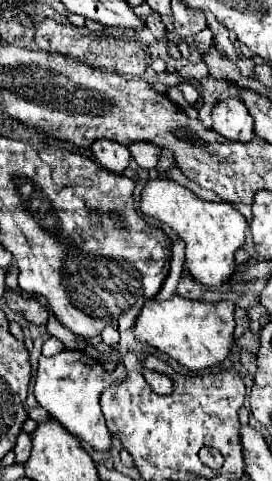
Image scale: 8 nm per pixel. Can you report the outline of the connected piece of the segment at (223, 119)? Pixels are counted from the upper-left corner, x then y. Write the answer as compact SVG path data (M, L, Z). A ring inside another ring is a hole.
M239 98L219 100L213 108L213 130L237 142L249 142L255 136L253 118Z

